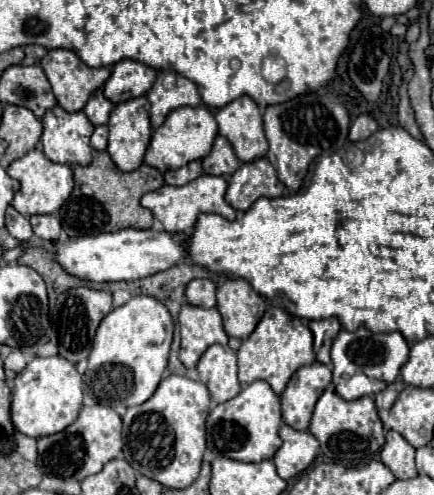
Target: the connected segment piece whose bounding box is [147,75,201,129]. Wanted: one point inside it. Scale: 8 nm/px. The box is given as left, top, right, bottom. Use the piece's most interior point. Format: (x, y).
(184, 92)

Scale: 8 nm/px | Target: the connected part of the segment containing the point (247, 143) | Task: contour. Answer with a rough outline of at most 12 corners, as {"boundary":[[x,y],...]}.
{"boundary":[[249,97],[221,107],[219,135],[243,163],[267,153],[261,109]]}

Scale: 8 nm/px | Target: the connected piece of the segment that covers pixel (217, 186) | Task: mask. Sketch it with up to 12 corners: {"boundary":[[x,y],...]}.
{"boundary":[[223,177],[163,185],[141,205],[165,231],[189,233],[197,215],[237,217]]}

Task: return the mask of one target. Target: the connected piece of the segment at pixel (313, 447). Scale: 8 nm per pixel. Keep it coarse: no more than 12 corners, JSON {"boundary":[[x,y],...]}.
{"boundary":[[279,429],[273,463],[281,479],[303,473],[319,453],[309,431]]}

